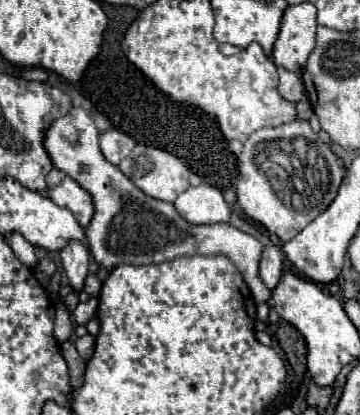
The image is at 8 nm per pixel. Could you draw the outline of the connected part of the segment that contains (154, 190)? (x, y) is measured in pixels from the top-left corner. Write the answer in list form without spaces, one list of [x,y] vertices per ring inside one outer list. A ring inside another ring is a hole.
[[[137,145],[129,157],[125,157],[119,163],[119,169],[123,175],[127,175],[143,193],[147,193],[153,199],[169,201],[173,203],[179,193],[183,193],[189,187],[189,172],[191,171],[178,157],[162,149],[145,149],[143,145]]]

